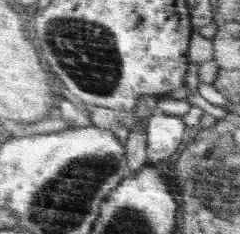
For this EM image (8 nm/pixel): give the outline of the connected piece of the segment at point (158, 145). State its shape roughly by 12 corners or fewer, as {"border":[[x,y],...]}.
{"border":[[156,109],[146,128],[149,164],[183,150],[187,118]]}

